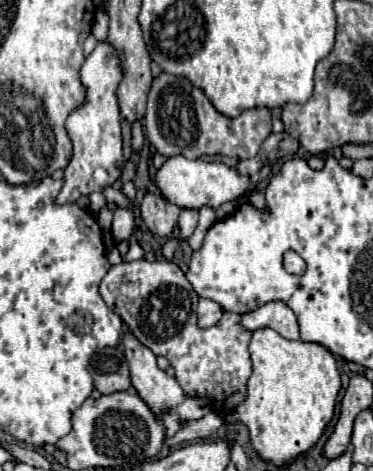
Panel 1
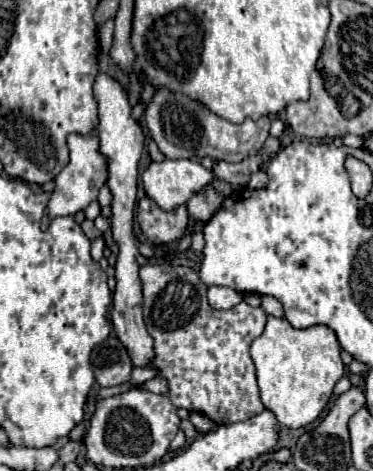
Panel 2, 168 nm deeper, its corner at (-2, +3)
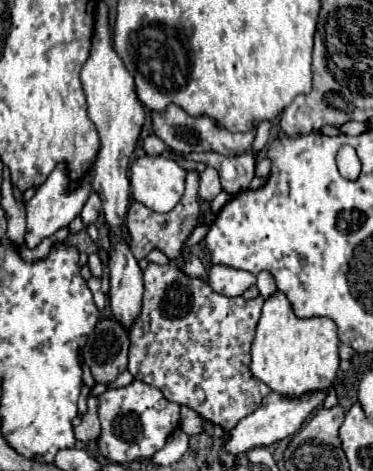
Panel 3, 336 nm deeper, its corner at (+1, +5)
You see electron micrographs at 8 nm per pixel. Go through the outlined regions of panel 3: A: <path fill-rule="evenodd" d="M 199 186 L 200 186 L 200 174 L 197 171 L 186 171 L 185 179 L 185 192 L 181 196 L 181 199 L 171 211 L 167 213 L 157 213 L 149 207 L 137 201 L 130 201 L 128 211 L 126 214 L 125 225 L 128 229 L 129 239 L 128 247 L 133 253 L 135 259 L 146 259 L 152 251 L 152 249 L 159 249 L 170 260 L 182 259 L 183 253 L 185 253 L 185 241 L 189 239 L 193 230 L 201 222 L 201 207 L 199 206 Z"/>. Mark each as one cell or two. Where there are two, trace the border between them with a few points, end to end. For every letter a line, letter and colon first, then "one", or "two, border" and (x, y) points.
A: one

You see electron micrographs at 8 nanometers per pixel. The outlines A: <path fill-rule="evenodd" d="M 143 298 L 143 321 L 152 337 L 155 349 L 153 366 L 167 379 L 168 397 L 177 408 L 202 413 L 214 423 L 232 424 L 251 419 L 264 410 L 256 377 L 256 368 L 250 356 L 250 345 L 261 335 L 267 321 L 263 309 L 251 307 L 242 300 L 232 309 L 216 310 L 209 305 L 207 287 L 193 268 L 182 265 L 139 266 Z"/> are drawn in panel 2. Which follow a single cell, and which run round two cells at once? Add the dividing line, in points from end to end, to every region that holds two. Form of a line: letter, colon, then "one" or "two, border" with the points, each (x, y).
A: one

